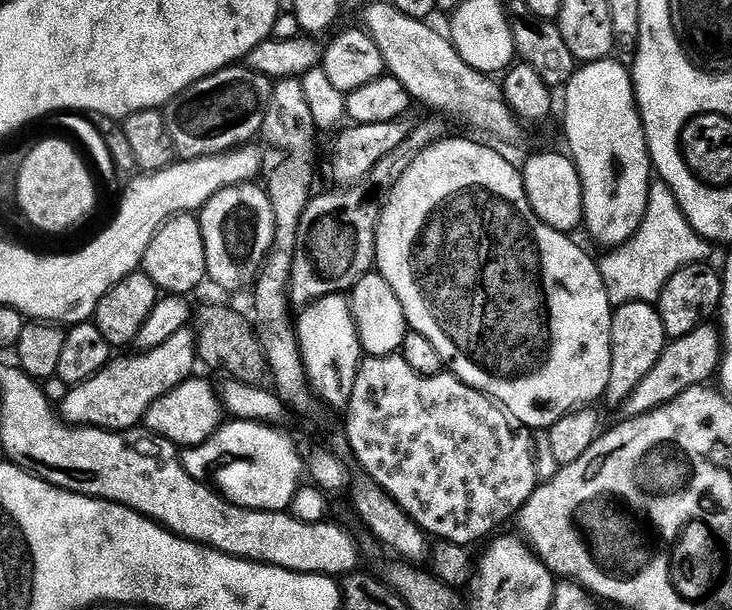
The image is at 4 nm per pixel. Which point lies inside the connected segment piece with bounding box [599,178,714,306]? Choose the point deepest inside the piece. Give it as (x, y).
(637, 271)

